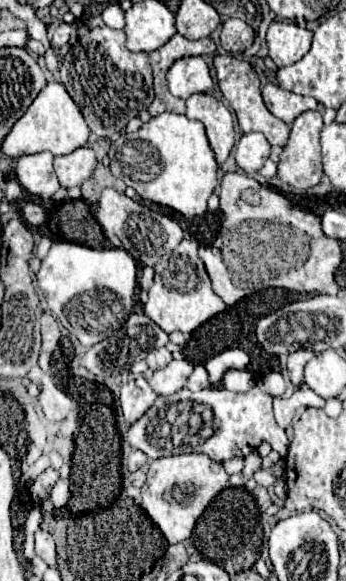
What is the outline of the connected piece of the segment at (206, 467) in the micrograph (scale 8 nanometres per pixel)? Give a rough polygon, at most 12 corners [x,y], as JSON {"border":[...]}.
{"border":[[204,454],[158,458],[148,466],[142,508],[168,544],[228,486]]}

